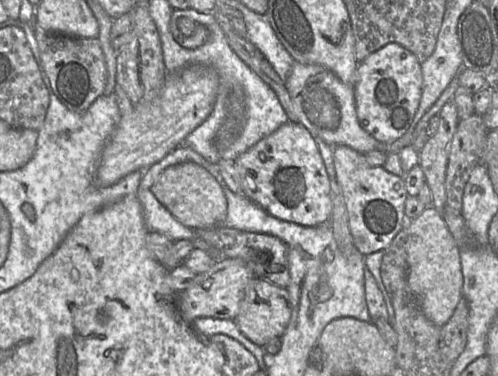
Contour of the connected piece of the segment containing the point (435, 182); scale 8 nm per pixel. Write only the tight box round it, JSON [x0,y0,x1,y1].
[419,102,460,210]

